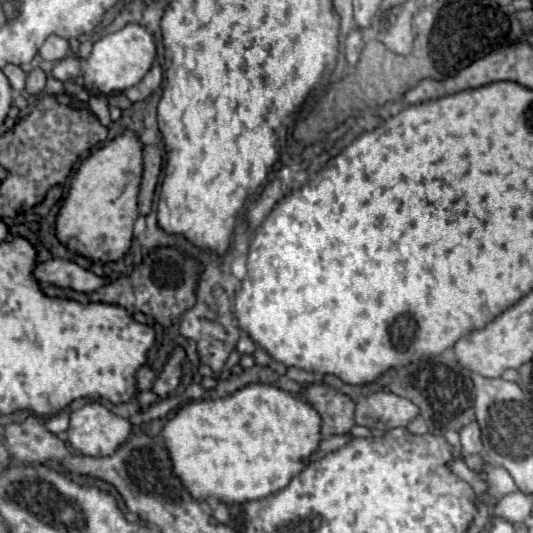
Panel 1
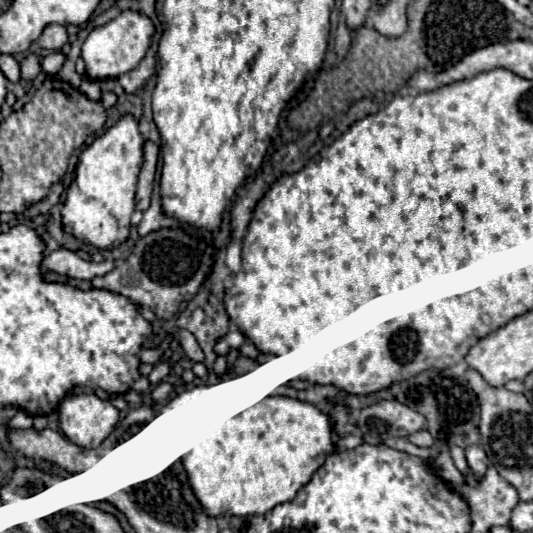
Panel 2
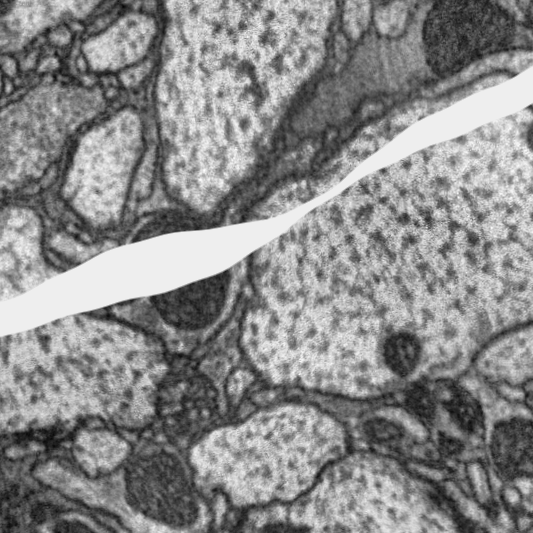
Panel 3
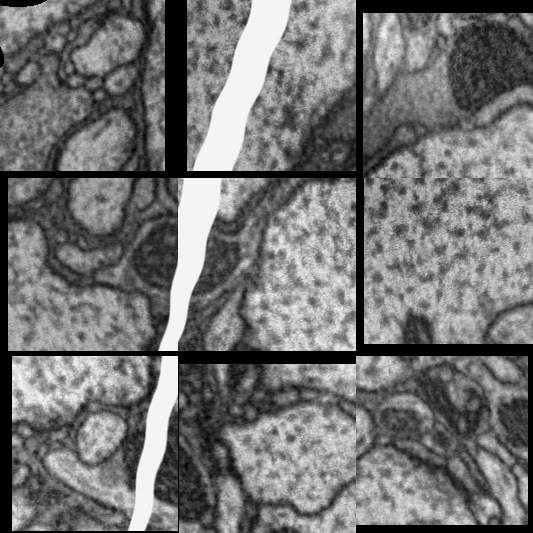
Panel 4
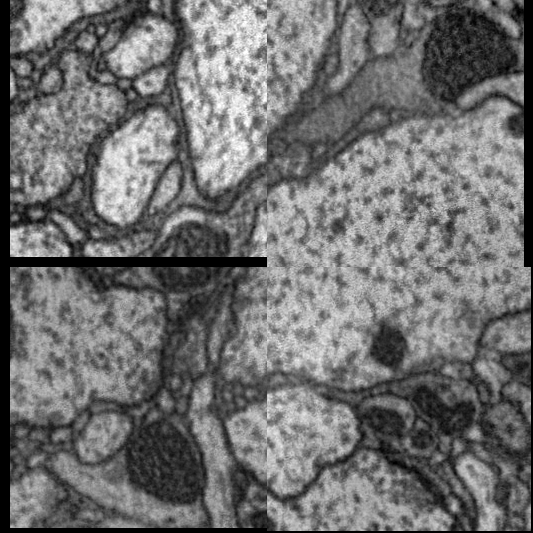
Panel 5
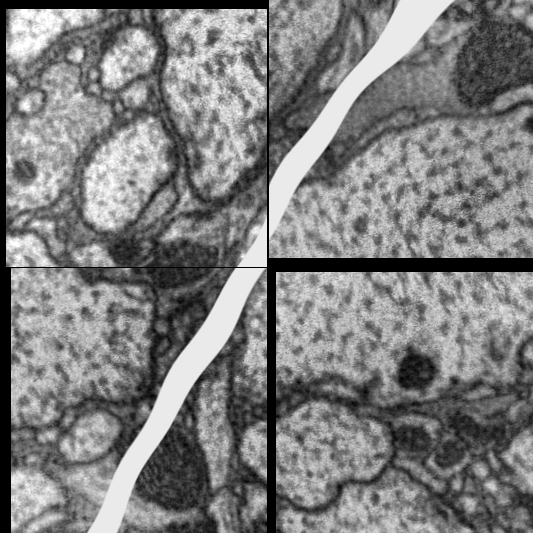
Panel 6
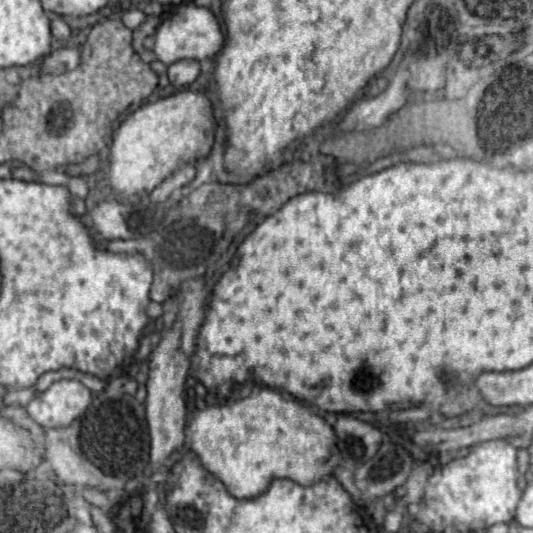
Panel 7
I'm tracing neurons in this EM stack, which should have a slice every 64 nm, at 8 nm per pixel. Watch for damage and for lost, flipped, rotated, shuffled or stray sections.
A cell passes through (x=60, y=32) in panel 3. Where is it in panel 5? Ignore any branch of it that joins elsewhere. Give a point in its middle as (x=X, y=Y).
(x=87, y=42)

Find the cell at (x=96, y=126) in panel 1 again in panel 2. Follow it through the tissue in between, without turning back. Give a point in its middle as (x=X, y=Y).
(x=34, y=149)

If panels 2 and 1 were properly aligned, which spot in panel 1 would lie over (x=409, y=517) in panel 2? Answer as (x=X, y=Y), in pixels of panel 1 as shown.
(x=406, y=511)

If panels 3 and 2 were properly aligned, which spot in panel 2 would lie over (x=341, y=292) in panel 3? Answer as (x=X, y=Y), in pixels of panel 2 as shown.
(x=332, y=272)

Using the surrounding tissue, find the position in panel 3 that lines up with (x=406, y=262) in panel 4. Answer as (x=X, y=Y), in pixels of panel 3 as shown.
(x=385, y=279)

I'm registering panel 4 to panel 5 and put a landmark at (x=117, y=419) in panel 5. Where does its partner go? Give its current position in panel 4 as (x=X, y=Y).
(x=113, y=420)

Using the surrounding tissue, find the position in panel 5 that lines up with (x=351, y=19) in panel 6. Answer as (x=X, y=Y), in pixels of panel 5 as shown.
(x=347, y=33)

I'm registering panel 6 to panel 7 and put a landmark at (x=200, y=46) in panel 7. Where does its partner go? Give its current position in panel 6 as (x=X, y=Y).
(x=144, y=65)

